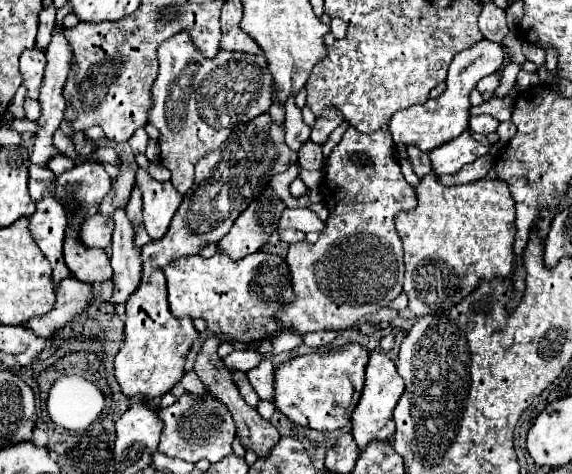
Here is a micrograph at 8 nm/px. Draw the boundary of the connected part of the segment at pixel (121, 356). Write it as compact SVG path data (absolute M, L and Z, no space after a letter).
M265 112L265 116L257 116L257 120L237 128L217 152L209 152L209 156L203 156L195 164L195 184L183 196L169 232L161 240L151 240L141 248L143 278L139 290L127 300L125 342L113 362L113 374L129 400L141 398L151 402L167 394L183 378L185 356L199 336L189 318L175 320L171 316L163 268L187 254L199 254L199 250L211 242L219 242L229 232L235 218L263 194L269 180L295 162L297 152L285 144L283 126L273 124L271 116Z

